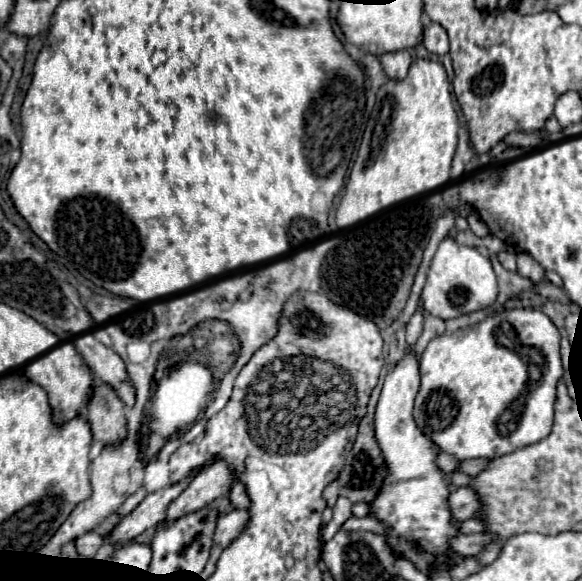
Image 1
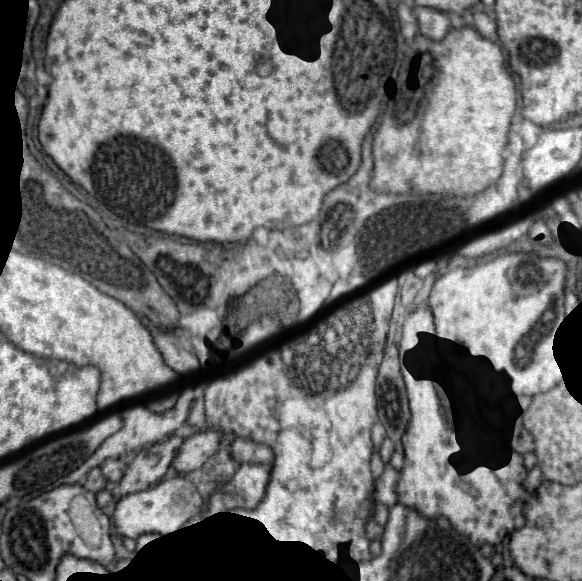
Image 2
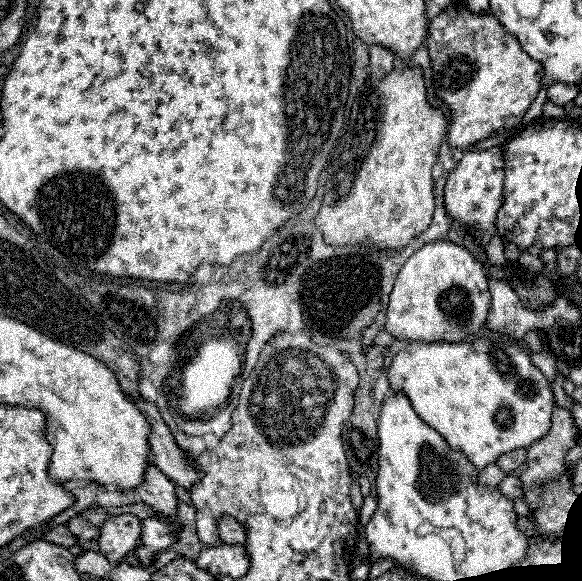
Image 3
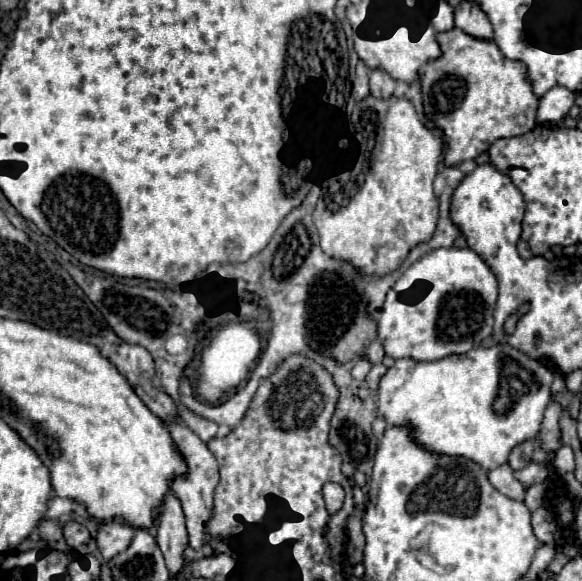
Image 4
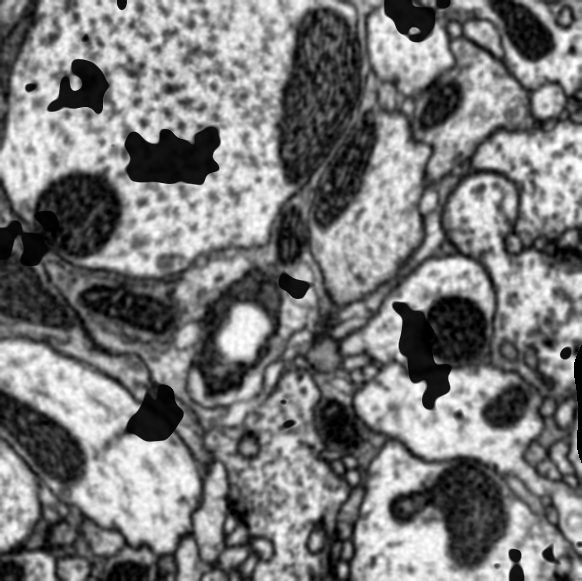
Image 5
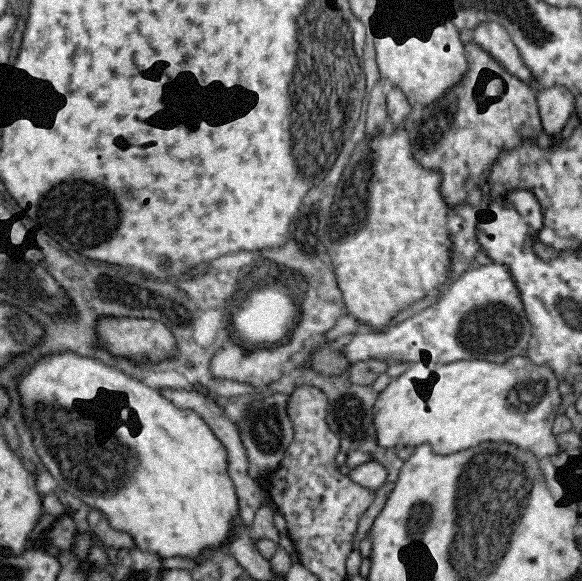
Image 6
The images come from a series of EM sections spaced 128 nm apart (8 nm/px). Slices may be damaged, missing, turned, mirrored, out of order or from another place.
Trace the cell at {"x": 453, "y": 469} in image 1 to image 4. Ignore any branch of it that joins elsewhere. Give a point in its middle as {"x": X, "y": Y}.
{"x": 504, "y": 478}

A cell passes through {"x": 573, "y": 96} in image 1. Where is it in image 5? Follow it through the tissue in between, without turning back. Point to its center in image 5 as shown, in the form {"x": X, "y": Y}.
{"x": 548, "y": 104}

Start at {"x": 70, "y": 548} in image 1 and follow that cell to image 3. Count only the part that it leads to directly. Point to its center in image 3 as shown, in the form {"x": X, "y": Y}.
{"x": 60, "y": 536}

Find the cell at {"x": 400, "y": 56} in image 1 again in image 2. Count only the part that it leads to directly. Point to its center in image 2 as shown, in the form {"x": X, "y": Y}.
{"x": 435, "y": 24}

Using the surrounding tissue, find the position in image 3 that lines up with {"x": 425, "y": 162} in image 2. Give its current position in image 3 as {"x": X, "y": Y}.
{"x": 374, "y": 197}

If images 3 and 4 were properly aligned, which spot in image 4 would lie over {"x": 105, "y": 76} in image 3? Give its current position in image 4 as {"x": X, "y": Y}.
{"x": 98, "y": 75}

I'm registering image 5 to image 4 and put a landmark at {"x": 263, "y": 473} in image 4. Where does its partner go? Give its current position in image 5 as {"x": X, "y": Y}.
{"x": 263, "y": 475}

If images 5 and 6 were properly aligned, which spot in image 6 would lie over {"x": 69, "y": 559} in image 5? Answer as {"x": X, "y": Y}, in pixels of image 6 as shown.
{"x": 82, "y": 562}

